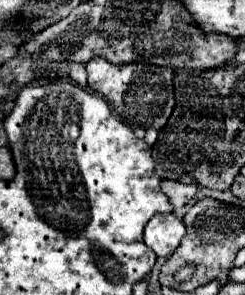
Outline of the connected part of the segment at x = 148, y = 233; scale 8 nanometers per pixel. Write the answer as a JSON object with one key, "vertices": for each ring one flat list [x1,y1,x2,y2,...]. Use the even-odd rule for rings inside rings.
{"vertices":[[157,214,145,226,145,244,159,256,167,258,181,244,185,224,175,214]]}

